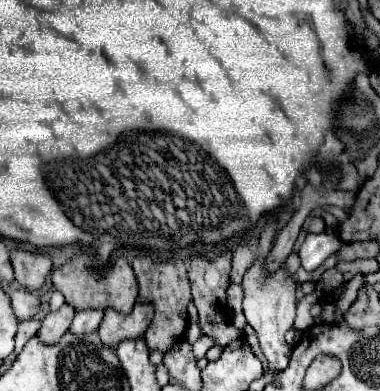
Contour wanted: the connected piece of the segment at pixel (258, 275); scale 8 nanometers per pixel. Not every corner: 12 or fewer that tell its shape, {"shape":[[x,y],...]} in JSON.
{"shape":[[276,226],[260,234],[244,276],[246,322],[274,374],[288,368],[284,334],[296,316],[296,280],[262,270]]}

